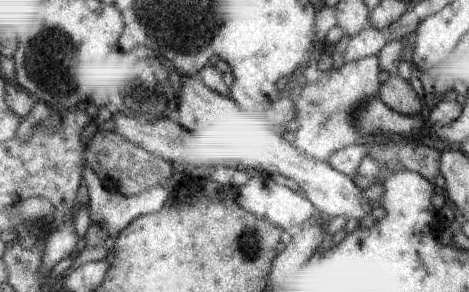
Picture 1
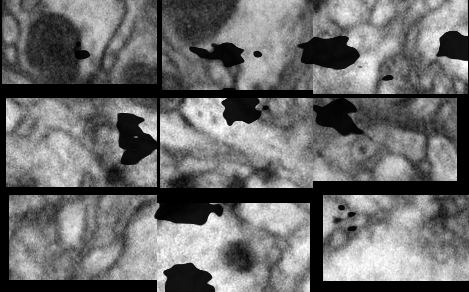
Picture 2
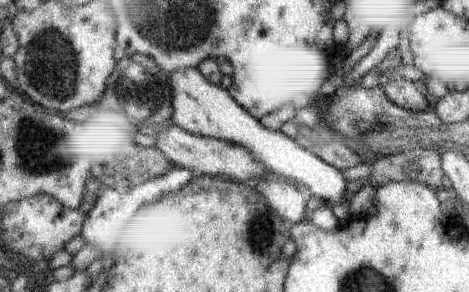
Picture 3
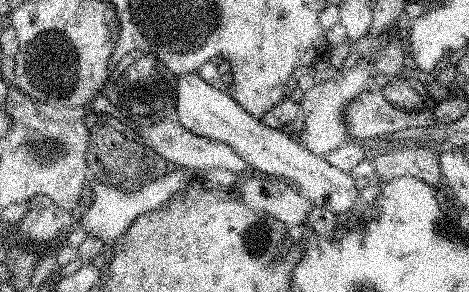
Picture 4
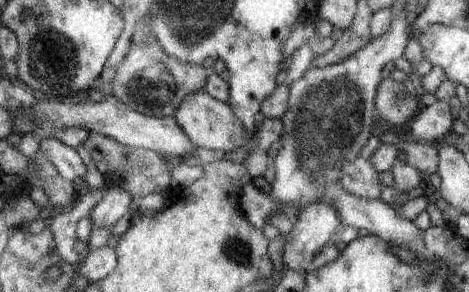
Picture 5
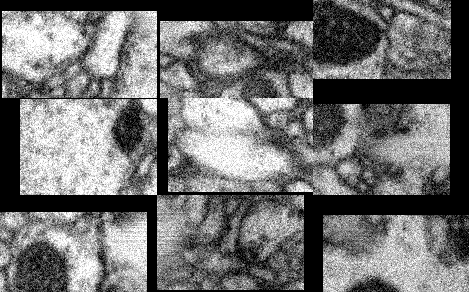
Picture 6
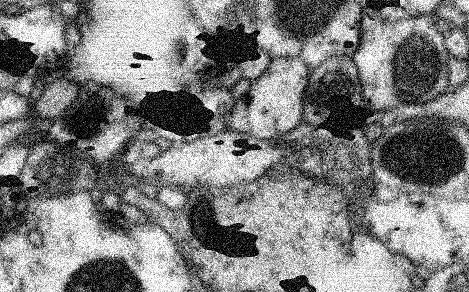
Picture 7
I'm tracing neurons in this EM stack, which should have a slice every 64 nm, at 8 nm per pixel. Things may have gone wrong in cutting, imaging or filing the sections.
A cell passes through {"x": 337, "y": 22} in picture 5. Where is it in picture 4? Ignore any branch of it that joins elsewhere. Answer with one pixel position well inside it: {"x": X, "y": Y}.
{"x": 357, "y": 13}

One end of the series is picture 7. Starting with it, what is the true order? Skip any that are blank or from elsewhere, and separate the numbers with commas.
7, 6, 3, 4, 1, 2, 5

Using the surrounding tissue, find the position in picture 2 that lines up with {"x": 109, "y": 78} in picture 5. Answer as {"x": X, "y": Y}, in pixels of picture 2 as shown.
{"x": 110, "y": 65}

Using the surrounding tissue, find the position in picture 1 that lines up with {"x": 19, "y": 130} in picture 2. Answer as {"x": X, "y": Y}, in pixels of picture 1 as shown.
{"x": 14, "y": 138}

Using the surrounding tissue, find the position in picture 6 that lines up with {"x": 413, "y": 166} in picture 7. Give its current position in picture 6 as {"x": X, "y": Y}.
{"x": 349, "y": 50}

